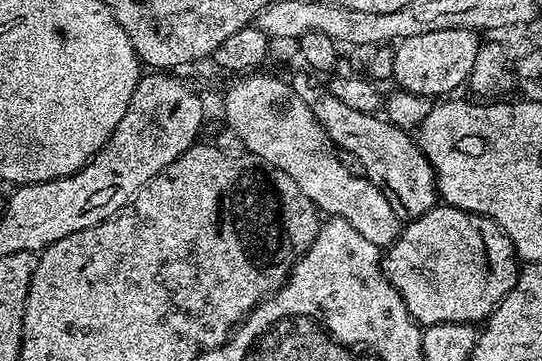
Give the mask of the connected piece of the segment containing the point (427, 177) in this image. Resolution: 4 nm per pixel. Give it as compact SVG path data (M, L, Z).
M303 73L290 78L293 92L300 97L302 104L306 104L306 108L310 108L310 112L314 112L314 120L322 124L333 147L339 148L345 155L348 153L356 157L357 164L361 166L357 167L365 178L369 178L379 188L382 196L390 200L390 208L394 208L398 217L411 220L430 212L430 208L438 205L436 173L432 171L430 160L420 149L419 141L413 135L411 138L407 129L394 125L387 117L357 112L347 104L342 104L342 100L338 100L323 85L315 86L311 73Z

